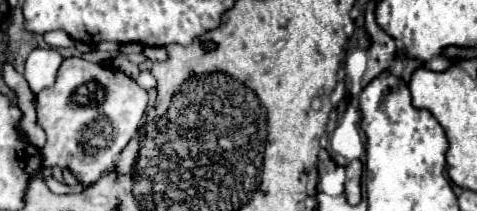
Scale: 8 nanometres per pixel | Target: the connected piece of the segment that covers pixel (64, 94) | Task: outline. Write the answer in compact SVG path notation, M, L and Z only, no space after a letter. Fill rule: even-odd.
M64 59L58 69L56 83L52 87L42 89L36 95L36 123L46 133L46 145L40 149L44 167L60 167L62 171L70 171L80 185L94 185L108 169L112 169L120 151L134 137L142 123L142 115L146 111L148 93L134 79L130 79L120 69L102 67L98 63L88 63L84 59Z

